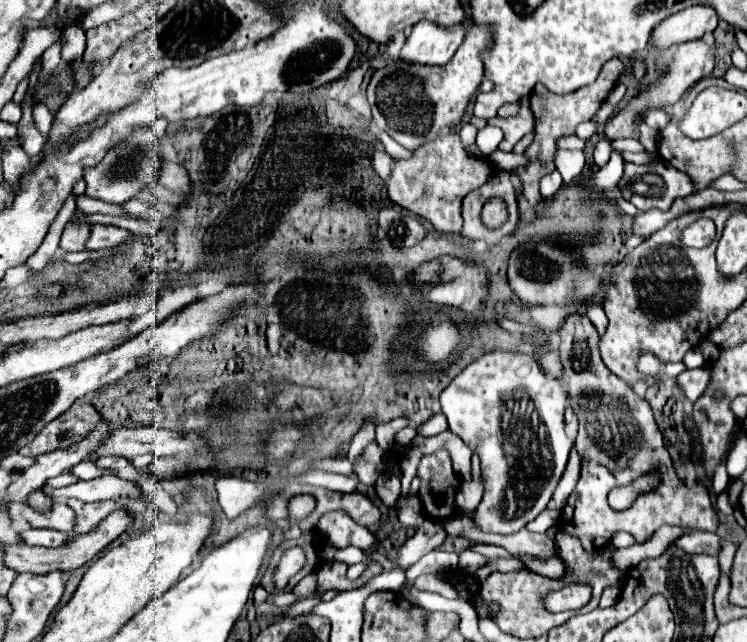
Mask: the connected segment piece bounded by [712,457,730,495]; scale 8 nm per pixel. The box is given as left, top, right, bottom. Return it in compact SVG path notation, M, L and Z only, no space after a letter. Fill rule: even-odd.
M724 457L722 463L718 465L716 475L714 475L714 481L712 481L712 487L714 487L714 493L716 493L716 495L720 495L720 493L728 487L728 483L730 483L730 477L728 477L728 473L726 473L724 463L726 463L726 457Z

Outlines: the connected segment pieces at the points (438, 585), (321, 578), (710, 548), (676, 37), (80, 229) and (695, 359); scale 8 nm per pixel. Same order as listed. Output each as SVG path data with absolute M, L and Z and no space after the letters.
M422 575L416 579L416 589L420 591L432 591L432 593L438 593L442 597L448 597L448 599L454 599L456 597L456 591L450 583L446 583L444 579L436 577L436 575Z
M336 561L336 563L320 569L320 573L318 573L318 591L328 591L328 589L344 591L344 589L358 587L360 583L350 581L346 577L346 569L348 569L348 565L342 563L342 561Z
M694 531L690 535L680 537L676 543L670 545L670 549L682 549L684 553L706 553L706 555L718 555L718 535L716 533L704 533Z
M688 7L664 19L652 31L650 43L654 49L666 49L670 45L694 41L704 37L706 33L712 33L718 27L718 21L720 17L716 15L716 11L712 11L712 7Z
M68 223L64 227L62 239L60 239L60 249L64 249L64 251L82 251L86 237L88 237L88 225Z
M692 347L692 351L688 351L688 355L684 355L684 365L688 367L688 369L694 369L694 367L702 367L702 365L706 365L706 361L704 361L704 357L702 357L702 353L700 353L700 349L698 347Z

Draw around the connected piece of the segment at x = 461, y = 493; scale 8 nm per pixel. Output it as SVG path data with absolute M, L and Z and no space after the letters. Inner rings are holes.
M482 477L472 479L470 483L462 483L458 487L458 493L456 493L456 503L460 505L460 511L466 513L466 515L470 515L470 511L480 503L482 493L484 493L484 481L482 481Z

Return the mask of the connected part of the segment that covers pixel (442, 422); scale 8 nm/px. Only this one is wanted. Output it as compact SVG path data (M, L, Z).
M440 413L440 415L434 415L432 419L428 419L424 425L418 425L418 435L422 437L434 437L442 431L448 429L448 423L446 423L446 417Z

